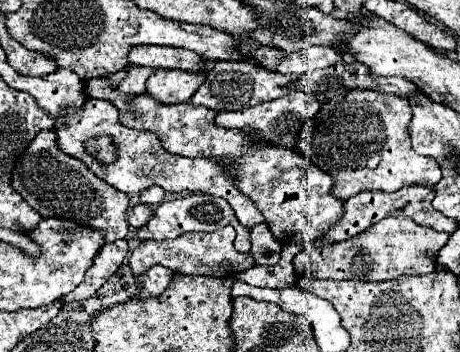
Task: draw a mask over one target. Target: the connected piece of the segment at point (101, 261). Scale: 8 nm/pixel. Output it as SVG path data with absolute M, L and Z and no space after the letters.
M117 240L113 244L105 244L101 252L95 256L95 264L89 268L85 274L85 280L75 288L71 294L63 296L63 302L73 302L73 300L85 300L91 298L113 274L115 270L123 264L127 256L127 240Z

